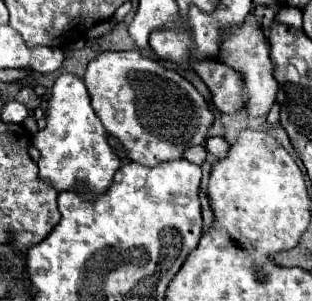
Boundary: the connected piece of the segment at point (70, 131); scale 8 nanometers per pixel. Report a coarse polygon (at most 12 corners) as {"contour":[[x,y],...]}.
{"contour":[[61,74],[47,102],[39,178],[97,198],[121,158],[83,78]]}

